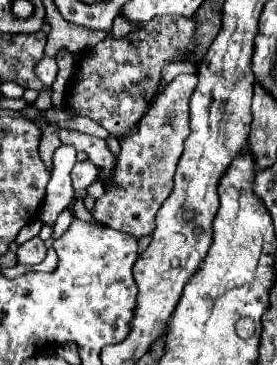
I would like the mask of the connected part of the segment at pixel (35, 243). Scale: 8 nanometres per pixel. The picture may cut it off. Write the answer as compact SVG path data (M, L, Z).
M32 237L30 241L20 245L16 257L18 257L18 265L38 265L46 257L46 247L40 237Z

